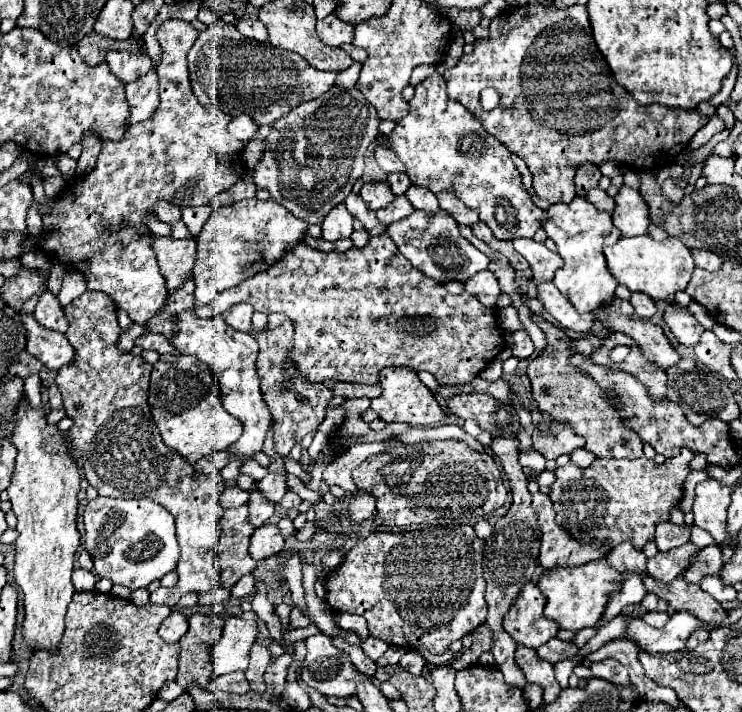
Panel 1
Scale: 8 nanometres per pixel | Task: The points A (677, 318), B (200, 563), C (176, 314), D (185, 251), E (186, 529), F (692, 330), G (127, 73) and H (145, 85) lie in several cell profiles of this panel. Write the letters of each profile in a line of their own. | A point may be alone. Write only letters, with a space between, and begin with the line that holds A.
A F
B E
C
D
G
H

